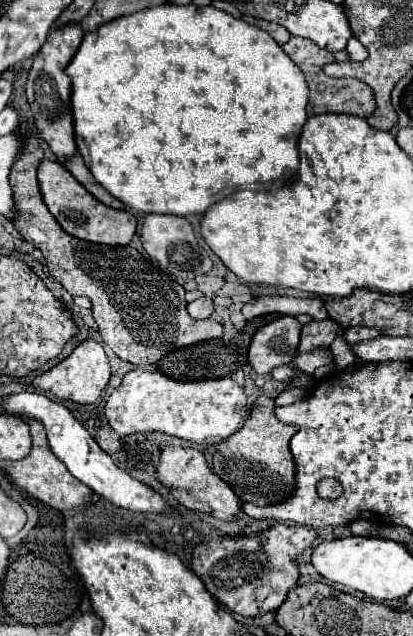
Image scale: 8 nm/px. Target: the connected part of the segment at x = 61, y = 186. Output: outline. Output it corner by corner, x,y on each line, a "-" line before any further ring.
44,159
38,165
38,183
46,207
60,223
60,227
72,237
88,239
92,243
102,243
102,245
126,245
136,233
136,217
130,211
122,209
116,211
94,199
70,173
66,173
66,169
58,161

